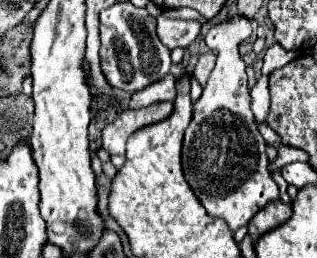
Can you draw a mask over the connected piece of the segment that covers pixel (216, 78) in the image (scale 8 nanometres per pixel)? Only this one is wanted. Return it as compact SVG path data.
M246 17L226 19L224 23L214 25L206 33L204 41L218 55L218 61L208 77L208 83L204 85L200 99L194 103L194 115L184 133L184 147L182 147L182 169L184 169L184 177L186 177L188 185L192 187L194 195L198 197L198 201L202 203L206 213L210 217L224 219L232 231L236 231L238 227L244 227L270 201L280 199L278 185L268 171L266 141L258 133L254 115L250 111L250 89L246 85L246 71L244 71L246 65L238 53L238 45L246 37L250 37L250 33L252 33L252 27Z

